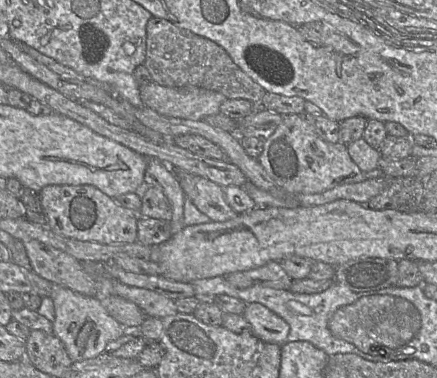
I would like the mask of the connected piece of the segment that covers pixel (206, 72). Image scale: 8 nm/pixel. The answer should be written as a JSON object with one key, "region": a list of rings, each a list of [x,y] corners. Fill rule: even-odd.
{"region":[[[152,16],[146,27],[146,59],[144,65],[152,80],[162,86],[200,87],[217,91],[228,99],[246,99],[261,103],[266,90],[246,74],[214,41],[180,28],[169,20]]]}

